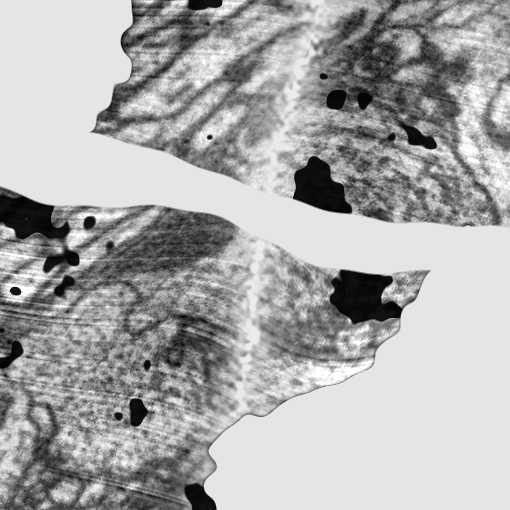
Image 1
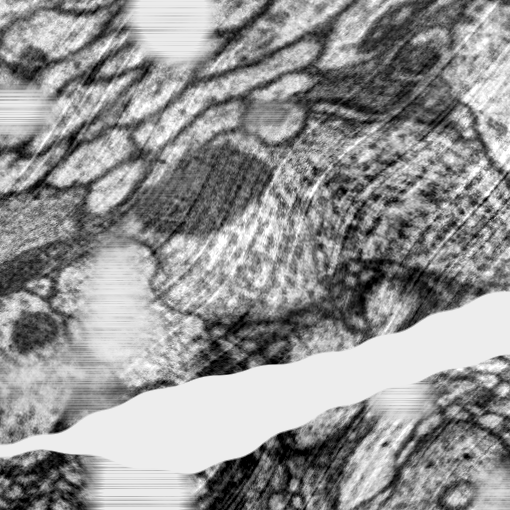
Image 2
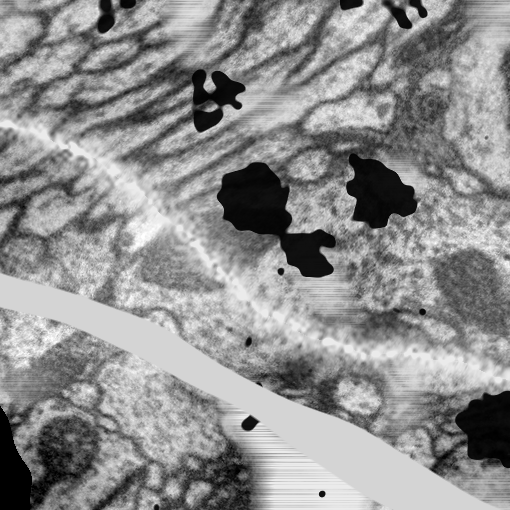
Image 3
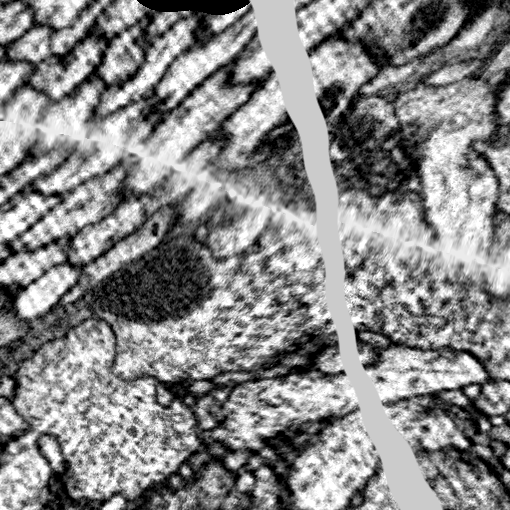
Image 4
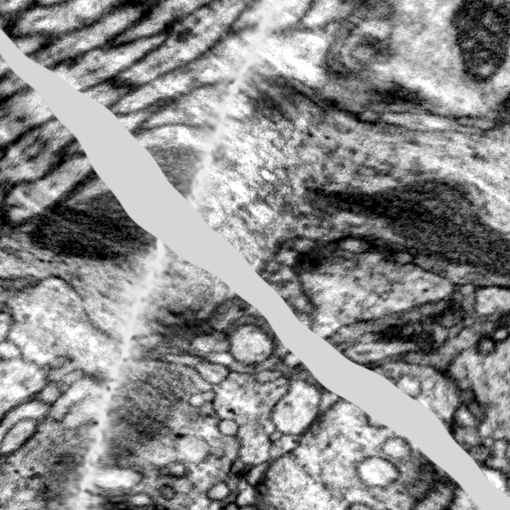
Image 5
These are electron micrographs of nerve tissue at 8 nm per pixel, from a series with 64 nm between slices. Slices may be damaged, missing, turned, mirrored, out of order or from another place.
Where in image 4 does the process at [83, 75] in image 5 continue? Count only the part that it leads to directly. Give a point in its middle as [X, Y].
[11, 222]

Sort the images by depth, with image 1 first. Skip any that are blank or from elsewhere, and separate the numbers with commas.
1, 4, 2, 3, 5

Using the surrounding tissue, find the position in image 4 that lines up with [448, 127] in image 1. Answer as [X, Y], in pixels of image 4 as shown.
[417, 186]

